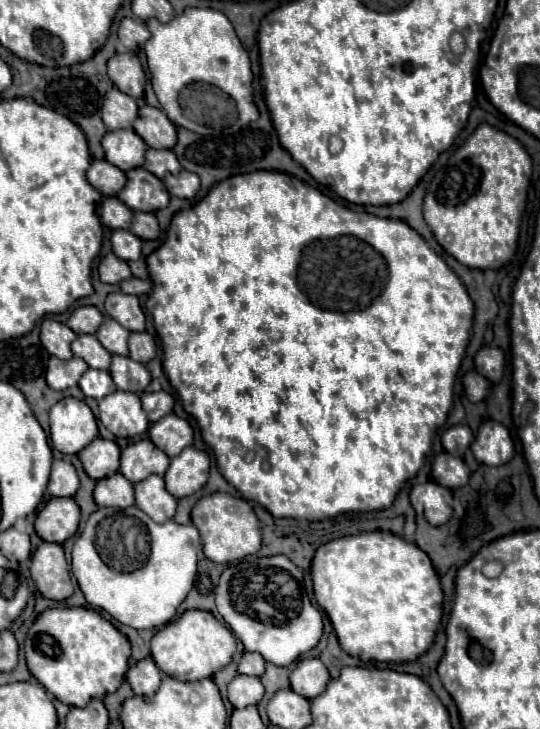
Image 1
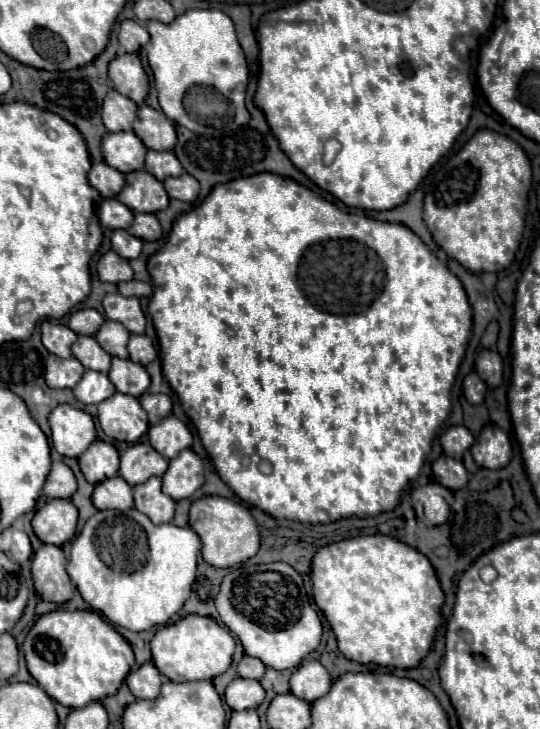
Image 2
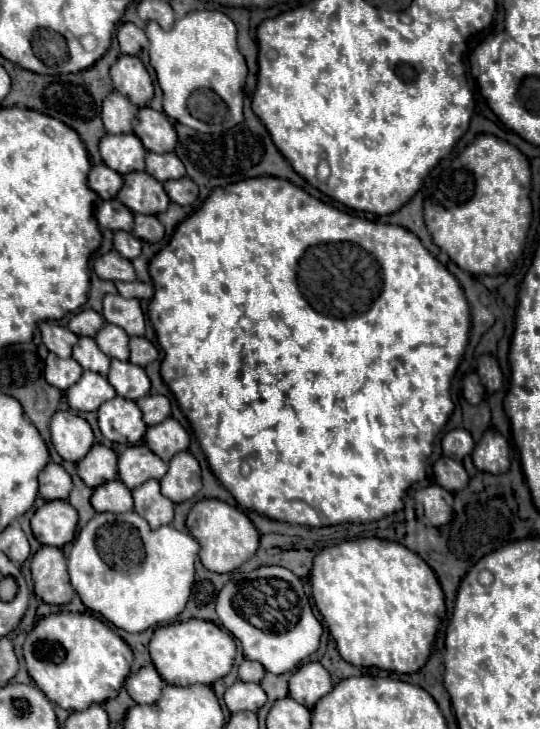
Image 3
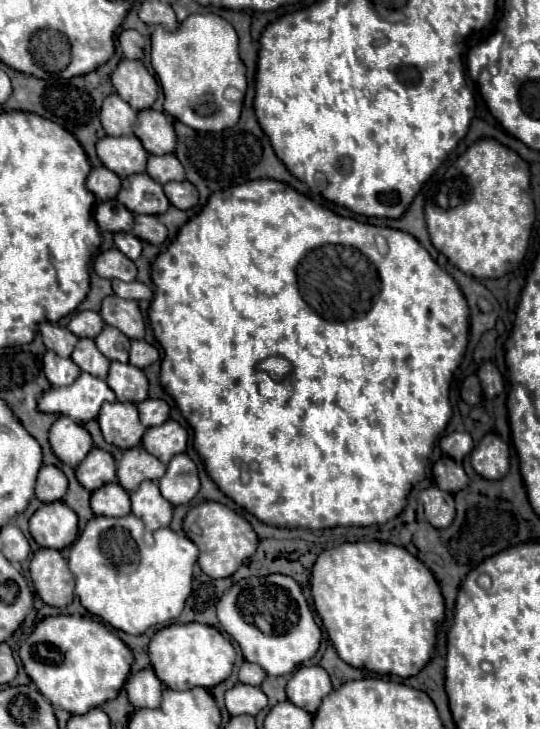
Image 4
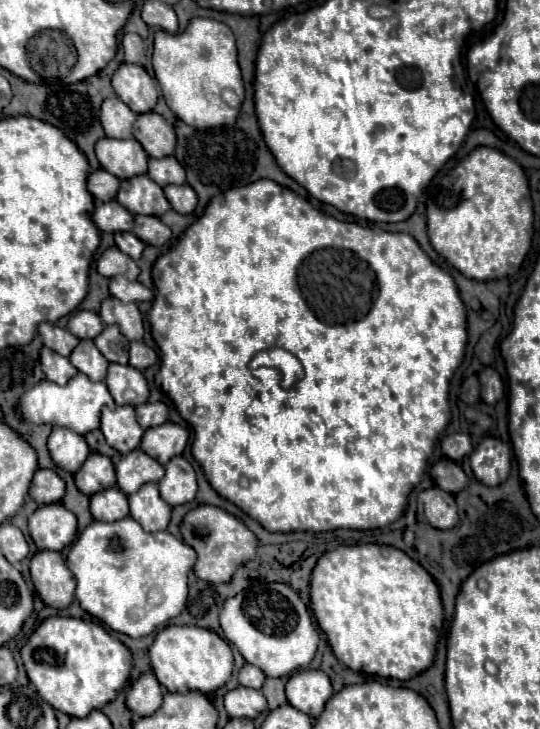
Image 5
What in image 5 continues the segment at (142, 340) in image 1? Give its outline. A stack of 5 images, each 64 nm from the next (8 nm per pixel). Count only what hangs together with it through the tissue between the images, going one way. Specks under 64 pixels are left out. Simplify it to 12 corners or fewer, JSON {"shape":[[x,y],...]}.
{"shape":[[130,342],[130,366],[146,370],[158,360],[144,342]]}

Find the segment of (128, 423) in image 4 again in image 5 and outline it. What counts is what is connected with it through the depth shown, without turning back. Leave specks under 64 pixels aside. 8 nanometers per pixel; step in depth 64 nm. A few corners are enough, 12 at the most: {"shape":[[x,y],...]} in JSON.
{"shape":[[104,406],[100,430],[114,450],[140,446],[144,430],[132,406]]}

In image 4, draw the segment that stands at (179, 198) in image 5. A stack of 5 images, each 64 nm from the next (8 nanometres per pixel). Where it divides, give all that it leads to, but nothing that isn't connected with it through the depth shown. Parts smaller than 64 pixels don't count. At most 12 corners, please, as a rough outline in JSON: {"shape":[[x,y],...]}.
{"shape":[[188,180],[164,184],[168,200],[180,210],[198,204]]}

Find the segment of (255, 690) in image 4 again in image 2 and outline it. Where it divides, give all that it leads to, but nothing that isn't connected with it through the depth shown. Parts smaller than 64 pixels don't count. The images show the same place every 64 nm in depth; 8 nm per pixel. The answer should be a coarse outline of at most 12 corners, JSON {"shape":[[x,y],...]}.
{"shape":[[234,678],[226,688],[232,710],[256,708],[264,700],[258,680]]}

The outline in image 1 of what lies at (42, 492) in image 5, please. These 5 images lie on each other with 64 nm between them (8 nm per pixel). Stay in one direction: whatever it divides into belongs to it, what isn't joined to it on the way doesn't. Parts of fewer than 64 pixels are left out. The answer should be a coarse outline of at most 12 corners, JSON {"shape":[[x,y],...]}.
{"shape":[[54,460],[50,496],[74,496],[80,488],[76,468]]}

